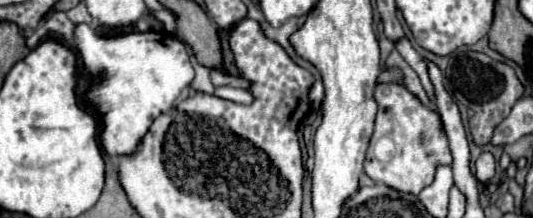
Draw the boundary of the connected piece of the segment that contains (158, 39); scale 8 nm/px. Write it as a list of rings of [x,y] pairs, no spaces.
[[[77,25],[77,51],[85,73],[99,77],[87,99],[101,113],[101,145],[111,157],[135,153],[151,121],[169,111],[179,93],[193,81],[193,67],[183,41],[161,31],[129,31],[119,35],[99,35],[89,25]]]

